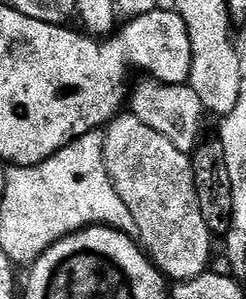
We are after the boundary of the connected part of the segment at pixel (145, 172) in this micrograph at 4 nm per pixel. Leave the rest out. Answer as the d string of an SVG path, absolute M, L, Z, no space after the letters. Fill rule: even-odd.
M131 114L115 116L107 125L104 137L104 161L110 182L118 190L118 198L126 202L136 223L135 235L153 264L172 282L193 280L209 271L214 235L202 220L198 196L195 194L194 174L189 153L178 150L158 130L150 130L146 122Z

